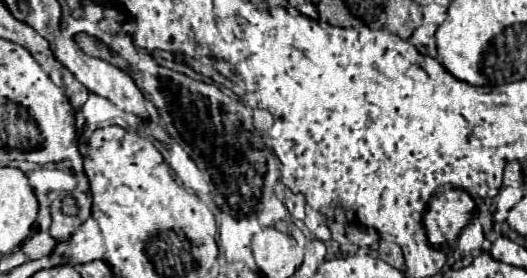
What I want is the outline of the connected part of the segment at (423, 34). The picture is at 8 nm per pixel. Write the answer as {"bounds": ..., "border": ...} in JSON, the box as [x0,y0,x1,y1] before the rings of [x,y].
{"bounds":[412,24,436,56],"border":[[[422,24],[418,26],[414,32],[412,32],[412,42],[416,44],[416,48],[422,52],[422,54],[428,54],[428,56],[436,56],[436,46],[434,46],[434,26],[428,26],[428,24]]]}

